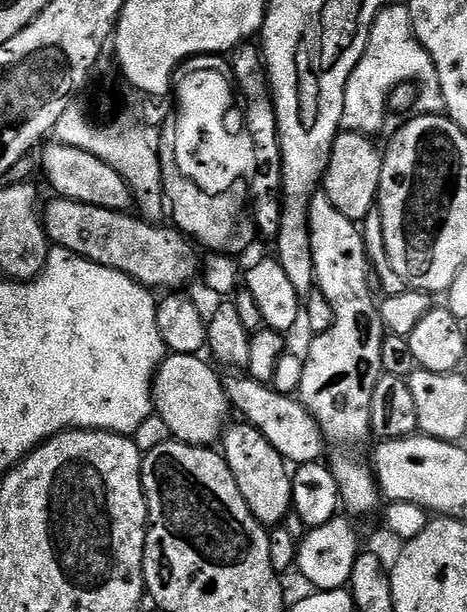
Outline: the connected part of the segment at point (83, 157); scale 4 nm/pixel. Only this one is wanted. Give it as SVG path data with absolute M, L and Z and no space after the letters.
M54 141L52 145L46 145L40 151L40 169L45 172L46 180L53 185L54 195L122 212L128 211L134 205L135 199L131 188L125 183L123 176L115 172L109 163L105 163L91 152L65 146L59 141Z

